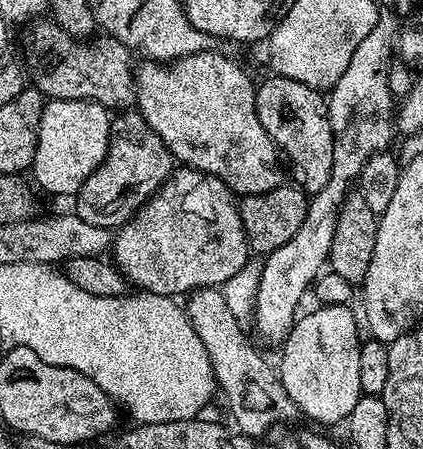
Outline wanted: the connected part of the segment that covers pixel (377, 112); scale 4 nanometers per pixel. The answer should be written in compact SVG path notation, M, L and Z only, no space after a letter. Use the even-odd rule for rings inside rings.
M378 24L369 31L369 35L365 35L365 39L361 39L361 43L357 43L357 51L353 51L349 67L345 67L341 79L337 79L326 98L333 131L333 171L329 175L329 183L325 183L325 187L308 200L301 231L262 260L253 322L256 331L267 341L282 343L289 335L300 312L299 300L306 295L307 288L310 290L316 284L328 264L343 198L352 192L368 159L384 152L390 146L387 144L391 136L396 136L397 97L395 99L391 94L393 53L382 45L382 38L383 29Z

